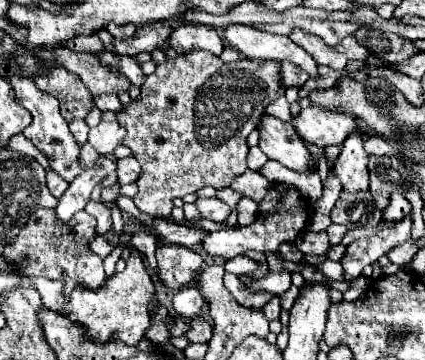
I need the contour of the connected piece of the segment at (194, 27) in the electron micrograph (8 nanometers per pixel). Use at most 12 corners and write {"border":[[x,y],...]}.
{"border":[[179,24],[167,46],[179,54],[207,50],[221,54],[215,28]]}

